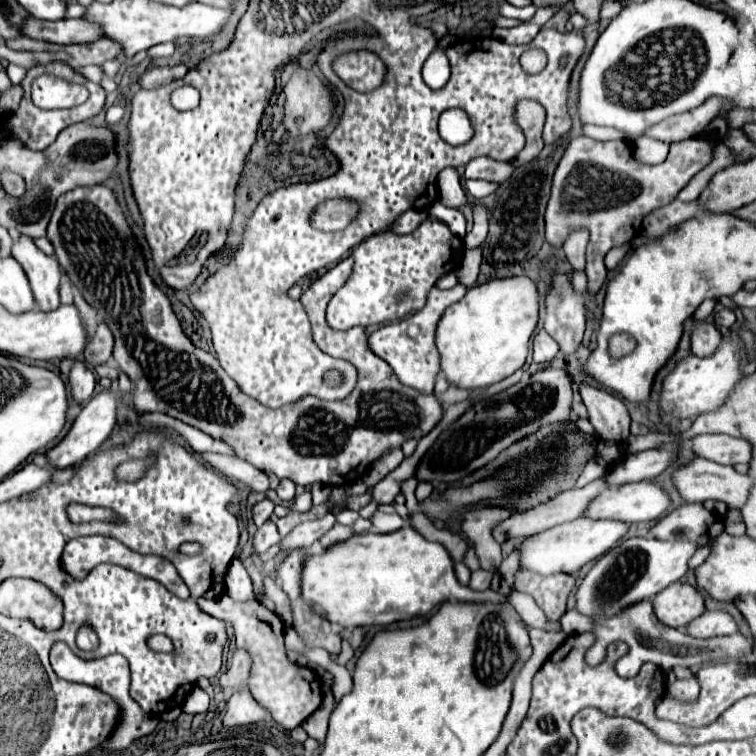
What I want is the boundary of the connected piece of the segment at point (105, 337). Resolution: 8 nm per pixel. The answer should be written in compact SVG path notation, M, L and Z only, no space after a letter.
M101 322L97 328L97 334L95 334L95 340L91 338L91 342L85 348L85 360L89 360L89 364L95 368L95 366L111 360L111 350L113 350L113 334Z

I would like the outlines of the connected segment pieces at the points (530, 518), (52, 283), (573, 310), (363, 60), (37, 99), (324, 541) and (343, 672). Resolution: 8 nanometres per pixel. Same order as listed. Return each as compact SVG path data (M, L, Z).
M595 480L595 482L591 482L591 484L583 486L583 488L565 490L565 492L561 492L559 496L551 498L551 500L545 502L545 504L539 504L539 506L529 508L529 510L525 510L525 512L517 512L517 514L509 516L507 520L495 524L493 536L495 536L497 542L505 542L505 540L509 540L509 538L527 538L527 536L539 534L539 532L543 532L543 530L547 530L547 528L553 528L553 526L557 526L557 524L571 522L571 520L579 518L579 516L583 514L583 508L587 508L587 504L589 504L595 496L599 496L599 492L603 492L605 488L607 488L607 484L605 484L603 480Z
M21 236L19 242L13 244L13 256L21 264L21 268L29 274L29 284L37 302L37 308L43 312L51 312L59 308L59 262L53 256L43 254L31 238Z
M553 274L553 286L547 294L545 330L559 344L561 354L573 354L583 340L585 294L577 294L565 274Z
M351 50L333 60L333 72L349 88L357 92L371 92L383 84L387 66L375 52Z
M43 74L33 82L33 104L39 108L73 108L83 102L85 88L79 84L69 84L49 74Z
M335 522L335 526L321 538L321 546L323 546L323 548L329 548L329 546L333 546L333 544L337 544L337 542L343 542L343 540L351 538L351 536L353 536L353 530L351 530L351 528Z
M327 664L325 668L333 674L333 696L335 696L335 700L349 694L353 688L353 680L351 680L351 674L347 672L347 668L337 666L337 664Z

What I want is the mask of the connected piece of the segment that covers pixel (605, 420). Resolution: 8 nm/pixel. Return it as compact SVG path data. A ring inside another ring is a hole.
M583 384L579 392L583 398L583 404L587 406L589 422L593 424L595 432L603 440L623 442L629 436L629 424L631 424L625 404L613 394L601 392L599 388L593 388L587 384Z

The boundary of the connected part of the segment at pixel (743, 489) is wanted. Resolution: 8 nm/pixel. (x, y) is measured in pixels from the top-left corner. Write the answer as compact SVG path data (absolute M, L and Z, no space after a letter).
M693 458L691 462L679 466L671 474L671 484L677 488L679 496L687 502L705 502L709 498L725 502L729 508L741 508L747 500L751 488L751 478L747 474L737 474L731 466L723 466L705 458Z

